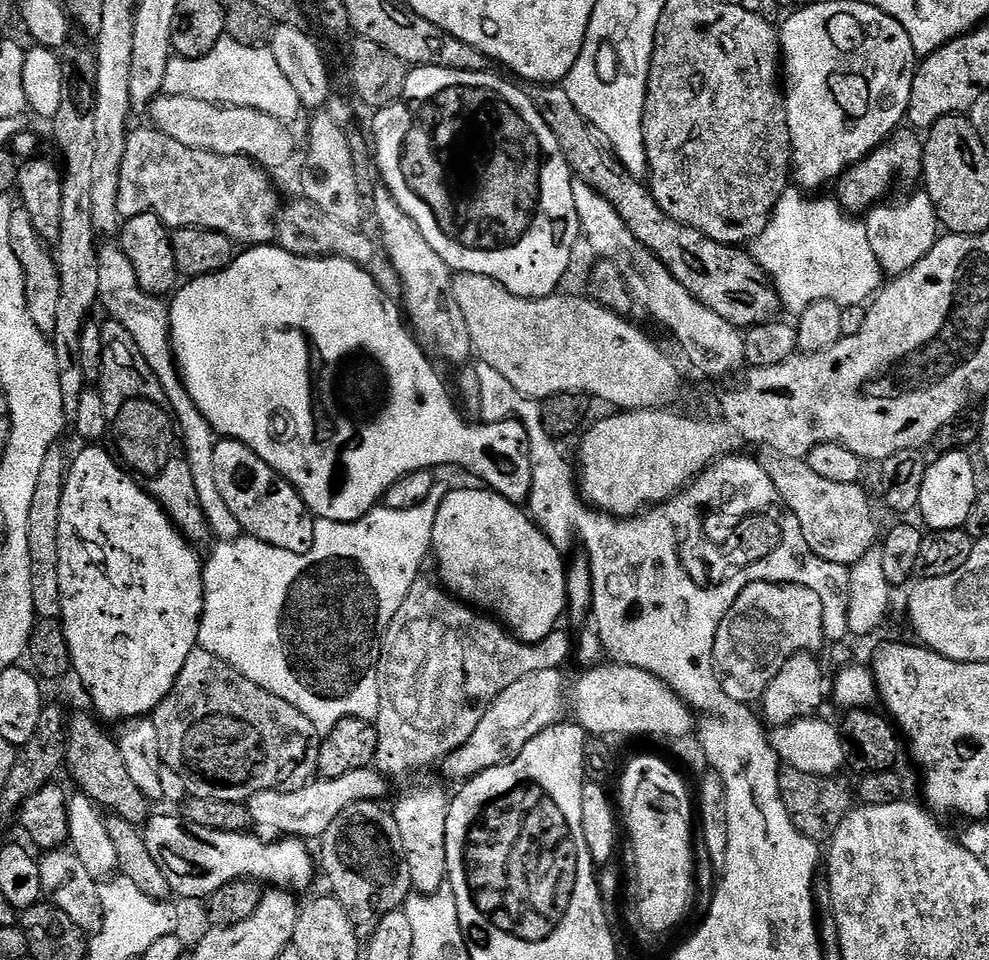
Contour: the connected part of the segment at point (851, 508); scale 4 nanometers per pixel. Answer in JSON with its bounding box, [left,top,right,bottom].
[762,454,877,566]

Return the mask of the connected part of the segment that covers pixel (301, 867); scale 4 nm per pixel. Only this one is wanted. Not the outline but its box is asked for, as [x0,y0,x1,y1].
[142,814,318,901]

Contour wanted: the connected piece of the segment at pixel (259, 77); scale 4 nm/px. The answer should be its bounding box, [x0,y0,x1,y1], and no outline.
[164,39,302,122]

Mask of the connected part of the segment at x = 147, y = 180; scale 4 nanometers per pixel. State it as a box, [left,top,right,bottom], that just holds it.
[118,126,282,246]

